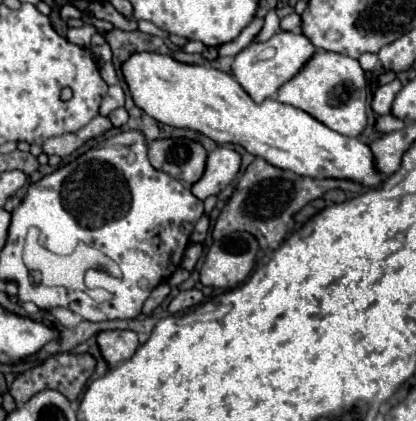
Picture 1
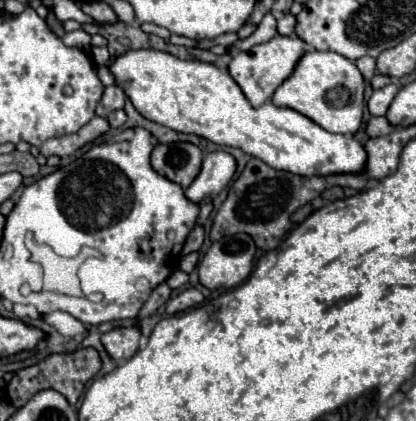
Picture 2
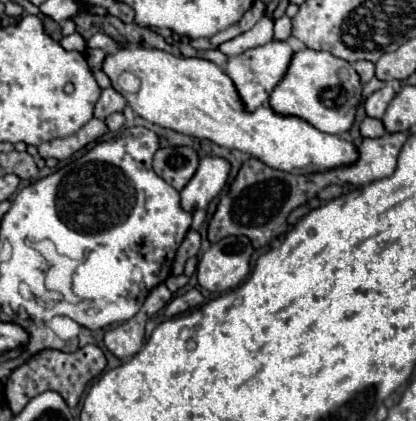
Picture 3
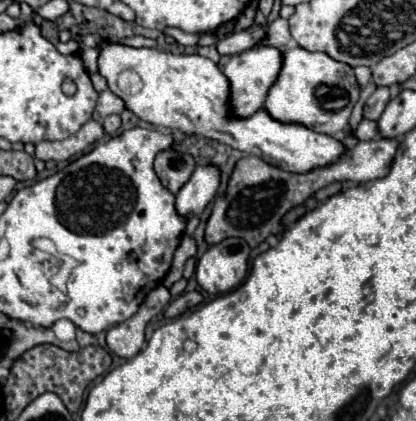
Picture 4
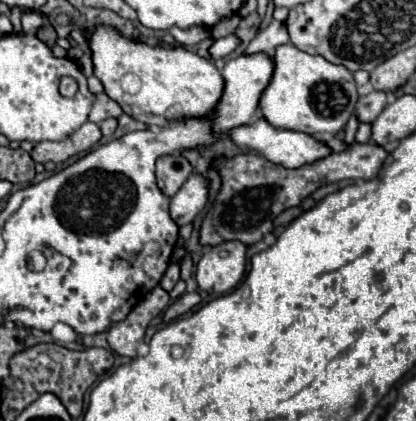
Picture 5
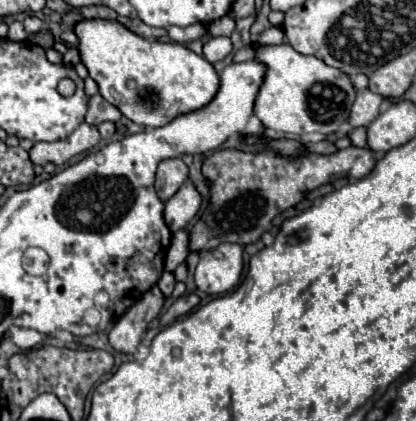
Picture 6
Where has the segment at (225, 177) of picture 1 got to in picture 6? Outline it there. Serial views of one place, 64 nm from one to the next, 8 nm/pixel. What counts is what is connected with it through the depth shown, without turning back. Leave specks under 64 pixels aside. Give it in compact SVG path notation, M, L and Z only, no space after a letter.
M186 182L170 200L164 202L164 222L170 228L170 232L182 230L192 216L200 208L200 194L192 186L192 182Z

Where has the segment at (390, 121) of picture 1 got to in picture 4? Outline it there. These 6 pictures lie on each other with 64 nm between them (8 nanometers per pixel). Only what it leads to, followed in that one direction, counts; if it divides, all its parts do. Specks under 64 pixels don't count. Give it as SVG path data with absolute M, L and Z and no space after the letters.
M362 120L360 124L358 124L358 128L356 128L356 138L358 140L374 140L378 136L378 132L376 132L376 122L372 122L372 120Z

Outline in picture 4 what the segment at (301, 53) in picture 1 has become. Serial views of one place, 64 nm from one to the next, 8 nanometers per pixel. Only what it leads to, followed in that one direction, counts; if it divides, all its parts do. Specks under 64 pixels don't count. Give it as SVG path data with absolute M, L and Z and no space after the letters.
M258 46L252 50L244 50L228 60L224 66L224 76L230 80L230 98L228 104L232 108L234 118L250 118L254 112L262 108L262 102L266 98L268 88L276 80L278 72L282 66L282 54L278 48L268 48L268 46Z

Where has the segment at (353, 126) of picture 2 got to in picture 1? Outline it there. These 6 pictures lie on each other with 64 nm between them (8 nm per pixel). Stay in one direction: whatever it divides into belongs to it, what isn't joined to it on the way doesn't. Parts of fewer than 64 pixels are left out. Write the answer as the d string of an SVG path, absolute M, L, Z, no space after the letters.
M316 52L302 70L278 90L276 100L304 110L344 136L358 136L366 126L366 74L358 60L338 52Z

